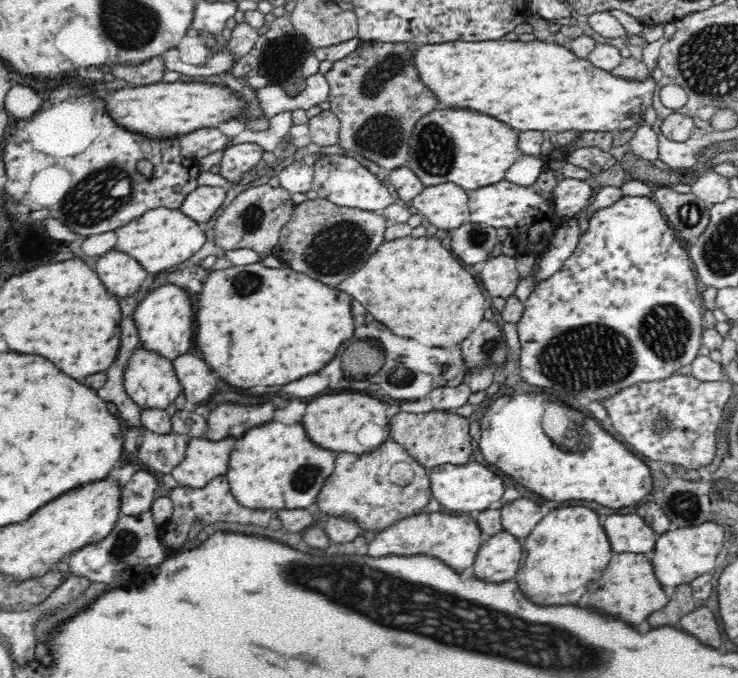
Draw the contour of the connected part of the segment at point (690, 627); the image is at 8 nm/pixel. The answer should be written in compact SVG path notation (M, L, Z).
M698 608L698 610L692 610L690 614L686 614L680 622L680 626L694 634L696 638L700 638L704 644L708 646L714 646L718 648L720 642L722 642L722 632L720 632L720 626L712 614L710 608Z

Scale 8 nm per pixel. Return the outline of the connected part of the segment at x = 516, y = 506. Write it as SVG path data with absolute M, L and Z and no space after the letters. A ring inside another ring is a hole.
M517 498L509 504L505 504L500 511L503 530L520 542L544 518L544 514L542 514L544 510L534 500L528 500L528 498Z

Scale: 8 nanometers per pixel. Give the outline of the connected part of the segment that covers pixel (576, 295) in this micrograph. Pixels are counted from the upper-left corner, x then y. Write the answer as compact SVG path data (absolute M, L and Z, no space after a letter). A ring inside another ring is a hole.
M623 196L614 204L596 210L589 218L588 229L578 241L576 250L565 261L564 265L553 276L538 283L534 292L524 302L524 311L520 320L516 323L520 341L519 352L519 375L522 380L532 386L542 388L554 388L556 392L570 394L570 396L586 397L587 401L602 402L615 396L622 388L628 388L633 384L653 383L664 380L671 374L676 373L682 366L692 364L700 350L703 334L703 298L698 292L696 274L692 272L692 261L688 253L682 247L682 241L676 236L674 229L670 227L665 216L662 214L658 203L648 196Z

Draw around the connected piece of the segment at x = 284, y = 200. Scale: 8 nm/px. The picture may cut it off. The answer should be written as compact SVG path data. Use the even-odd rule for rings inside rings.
M252 184L240 192L214 224L215 246L223 251L250 248L260 252L264 258L273 254L273 248L278 244L282 227L290 220L295 204L290 193L282 185Z

